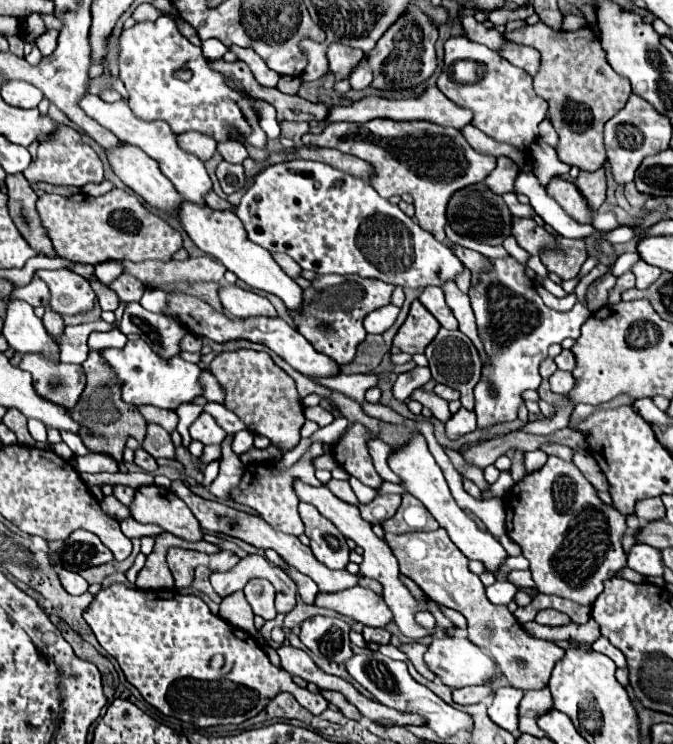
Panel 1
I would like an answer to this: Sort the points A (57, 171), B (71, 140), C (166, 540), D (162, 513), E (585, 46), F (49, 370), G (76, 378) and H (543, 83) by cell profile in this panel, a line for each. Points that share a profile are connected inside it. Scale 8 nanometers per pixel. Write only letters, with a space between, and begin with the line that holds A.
A B
C
D
E H
F G

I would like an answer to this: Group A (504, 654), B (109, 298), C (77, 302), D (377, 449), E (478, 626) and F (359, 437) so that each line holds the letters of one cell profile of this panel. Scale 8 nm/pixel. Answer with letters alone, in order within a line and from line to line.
A E
B
C
D
F

